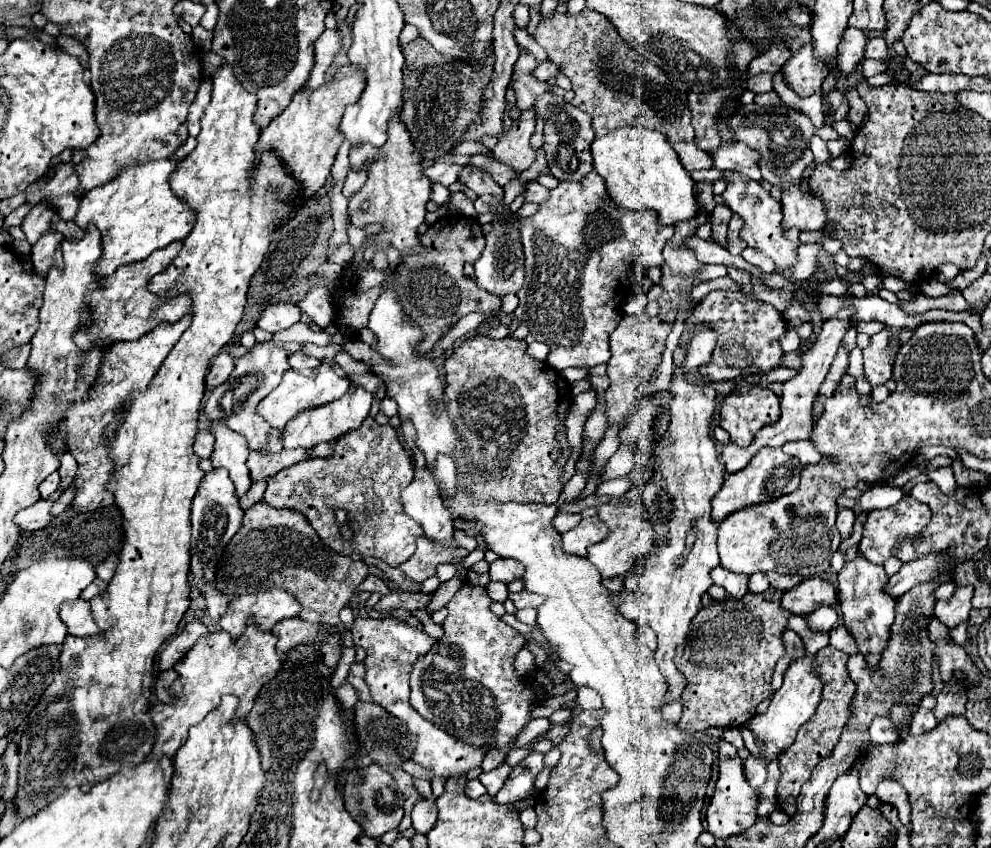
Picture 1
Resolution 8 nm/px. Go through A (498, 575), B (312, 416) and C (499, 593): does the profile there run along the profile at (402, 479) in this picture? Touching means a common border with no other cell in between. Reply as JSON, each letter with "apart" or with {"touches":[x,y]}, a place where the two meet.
{"A":"apart","B":{"touches":[350,430]},"C":"apart"}

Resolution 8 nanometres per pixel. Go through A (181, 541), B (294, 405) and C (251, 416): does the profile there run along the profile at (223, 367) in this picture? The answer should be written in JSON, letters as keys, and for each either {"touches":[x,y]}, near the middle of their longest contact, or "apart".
{"A":{"touches":[209,365]},"B":"apart","C":{"touches":[227,377]}}

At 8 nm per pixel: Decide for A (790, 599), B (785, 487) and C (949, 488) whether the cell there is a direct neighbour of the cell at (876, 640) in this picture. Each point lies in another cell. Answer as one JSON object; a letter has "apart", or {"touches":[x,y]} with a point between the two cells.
{"A":{"touches":[837,596]},"B":"apart","C":"apart"}

